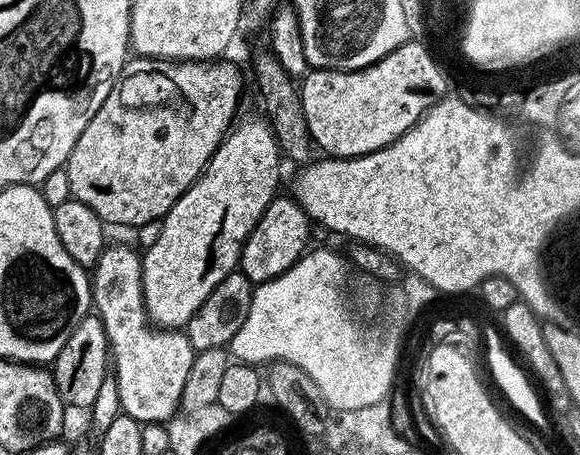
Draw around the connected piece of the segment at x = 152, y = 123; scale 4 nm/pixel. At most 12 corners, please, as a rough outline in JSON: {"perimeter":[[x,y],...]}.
{"perimeter":[[134,57],[64,164],[160,221],[239,118],[234,63]]}

